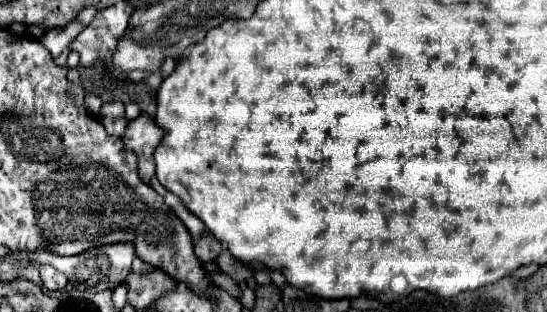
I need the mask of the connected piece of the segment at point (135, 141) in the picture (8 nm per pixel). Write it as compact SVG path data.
M138 115L136 119L128 121L126 135L122 137L124 149L136 153L138 157L138 175L142 181L150 183L154 177L154 149L162 141L162 131L156 127L150 115Z

